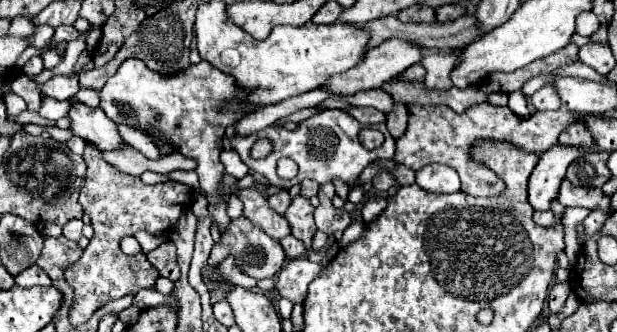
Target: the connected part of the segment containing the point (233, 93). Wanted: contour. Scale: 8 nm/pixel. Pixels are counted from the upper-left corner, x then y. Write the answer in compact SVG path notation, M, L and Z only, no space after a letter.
M130 58L120 64L118 72L110 76L100 90L100 108L112 122L132 126L148 136L154 136L160 142L172 142L174 152L180 152L186 158L194 158L198 162L196 174L200 180L200 190L208 200L210 216L218 224L220 232L224 232L230 224L230 216L226 212L228 202L222 194L222 178L226 172L222 168L222 162L218 162L218 156L222 152L219 142L224 138L226 126L236 124L242 116L234 112L222 114L220 106L230 98L242 96L244 92L236 88L234 78L220 72L206 60L192 64L176 74L158 74L150 70L142 60Z

